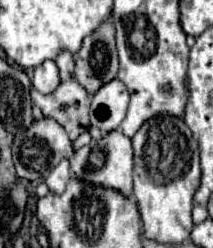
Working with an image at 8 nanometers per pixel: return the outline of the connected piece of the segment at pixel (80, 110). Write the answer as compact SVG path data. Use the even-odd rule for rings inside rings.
M75 76L61 82L61 86L53 94L39 94L31 88L33 102L41 108L45 116L57 118L71 140L77 140L89 128L89 104L91 94L79 84Z

